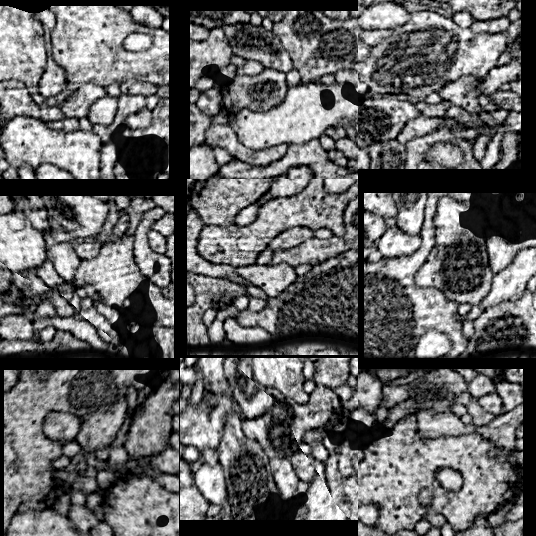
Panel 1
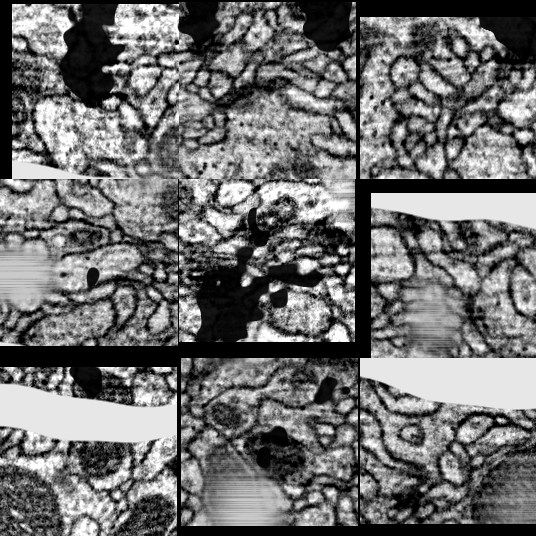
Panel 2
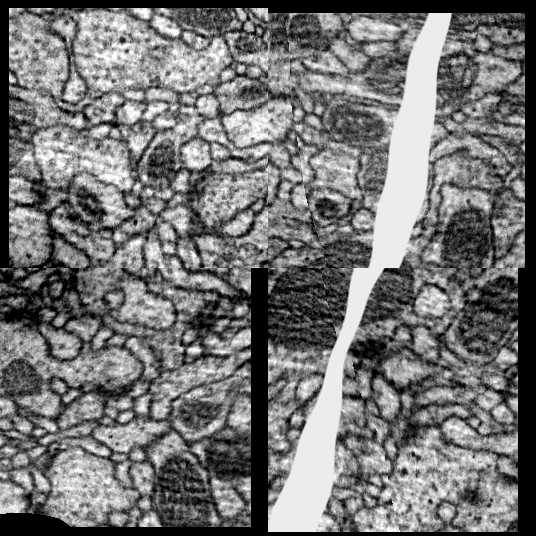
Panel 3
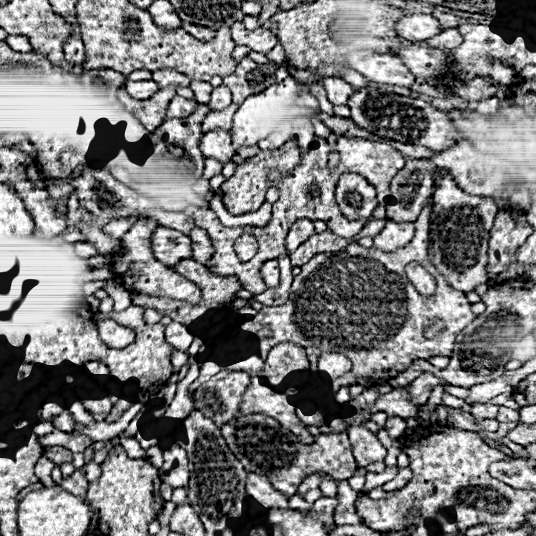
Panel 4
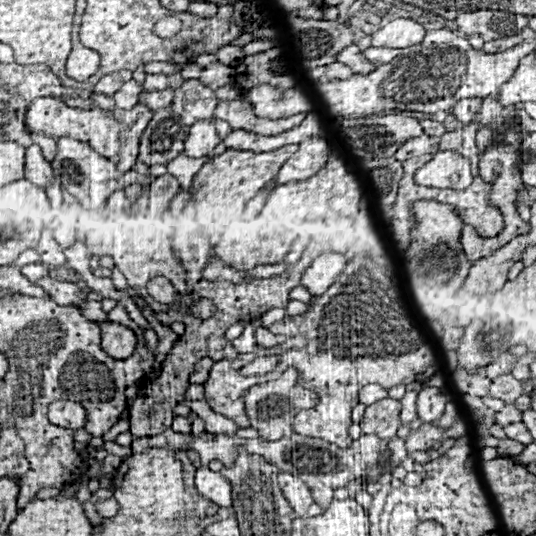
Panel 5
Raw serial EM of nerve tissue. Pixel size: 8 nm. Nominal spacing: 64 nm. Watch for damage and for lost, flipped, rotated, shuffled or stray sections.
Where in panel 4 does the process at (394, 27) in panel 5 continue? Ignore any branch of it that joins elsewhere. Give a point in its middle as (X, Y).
(419, 26)

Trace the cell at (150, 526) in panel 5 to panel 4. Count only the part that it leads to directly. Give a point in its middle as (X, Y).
(128, 497)

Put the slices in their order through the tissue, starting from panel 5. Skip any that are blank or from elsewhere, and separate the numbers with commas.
5, 1, 3, 2, 4

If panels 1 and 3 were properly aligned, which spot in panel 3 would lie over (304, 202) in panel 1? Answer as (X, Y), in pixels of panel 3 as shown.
(275, 215)

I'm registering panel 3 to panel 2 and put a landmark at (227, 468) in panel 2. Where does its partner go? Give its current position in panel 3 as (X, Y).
(179, 469)

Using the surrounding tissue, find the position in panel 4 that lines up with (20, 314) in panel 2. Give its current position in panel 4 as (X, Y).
(215, 167)

